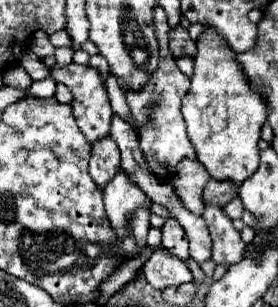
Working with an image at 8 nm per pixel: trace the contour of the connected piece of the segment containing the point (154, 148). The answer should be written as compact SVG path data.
M161 53L159 61L159 69L151 75L151 81L141 91L127 91L125 97L139 127L139 143L151 173L163 181L169 181L175 173L175 165L185 157L195 159L195 151L191 151L191 141L185 131L185 119L181 115L181 99L189 89L189 81L179 71L179 67L173 67L171 55Z

